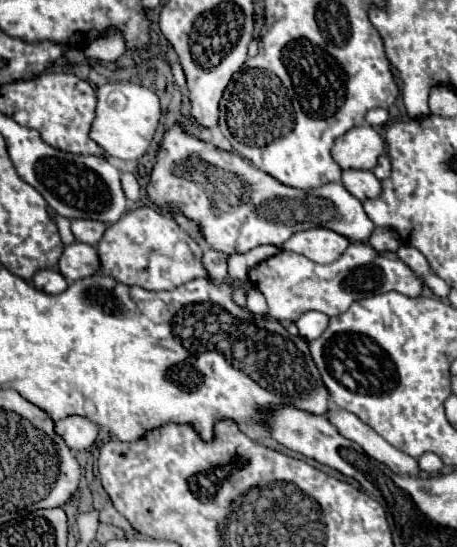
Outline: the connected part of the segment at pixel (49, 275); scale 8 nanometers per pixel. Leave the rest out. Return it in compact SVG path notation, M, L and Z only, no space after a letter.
M39 270L33 278L33 284L37 290L47 292L47 294L61 294L67 288L65 278L61 278L57 270Z

